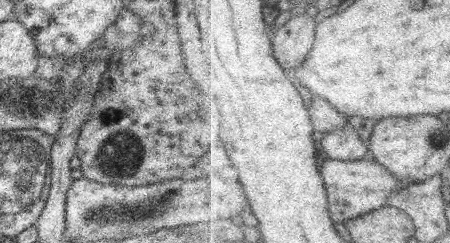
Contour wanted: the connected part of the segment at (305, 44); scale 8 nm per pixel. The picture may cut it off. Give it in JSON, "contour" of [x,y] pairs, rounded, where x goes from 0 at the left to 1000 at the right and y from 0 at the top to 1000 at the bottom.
{"contour":[[[662,66],[624,107],[607,152],[613,226],[633,280],[664,280],[702,185],[709,91],[700,66]]]}

